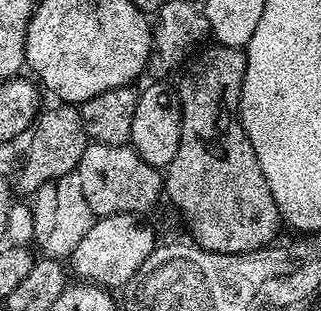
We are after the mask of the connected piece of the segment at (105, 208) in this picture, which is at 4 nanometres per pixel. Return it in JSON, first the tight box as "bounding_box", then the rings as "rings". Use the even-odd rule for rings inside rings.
{"bounding_box":[74,142,162,218],"rings":[[[90,142],[74,172],[81,176],[86,203],[96,218],[127,212],[148,214],[144,212],[162,200],[161,169],[150,166],[131,146]]]}

